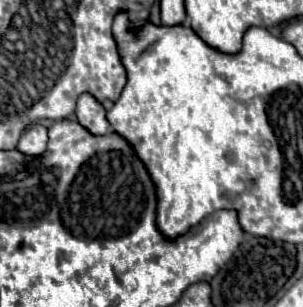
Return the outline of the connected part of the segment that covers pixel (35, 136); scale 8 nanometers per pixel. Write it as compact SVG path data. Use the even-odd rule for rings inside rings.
M34 123L30 127L24 129L20 141L18 141L18 149L26 155L42 155L48 143L48 135L46 135L46 127L40 123Z

